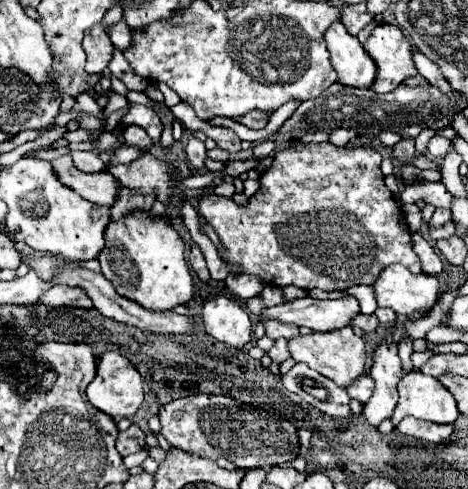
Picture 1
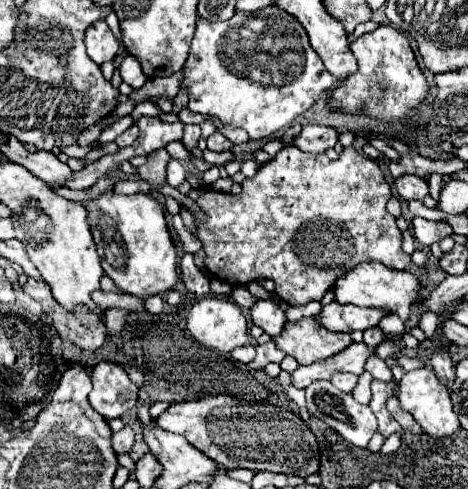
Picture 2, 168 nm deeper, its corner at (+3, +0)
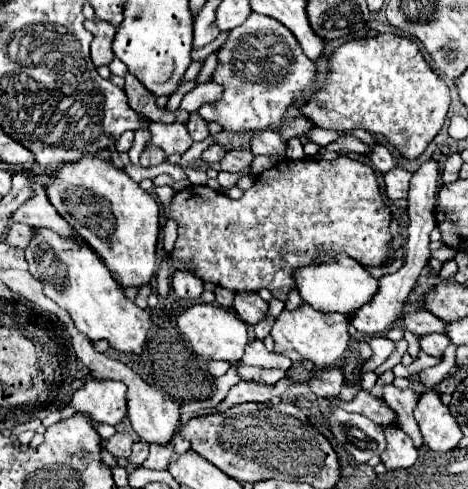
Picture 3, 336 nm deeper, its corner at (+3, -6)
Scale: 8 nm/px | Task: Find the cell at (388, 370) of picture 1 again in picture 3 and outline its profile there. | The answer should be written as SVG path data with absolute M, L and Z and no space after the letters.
M385 428L387 432L387 450L381 454L381 462L389 472L411 468L417 462L417 450L399 428Z

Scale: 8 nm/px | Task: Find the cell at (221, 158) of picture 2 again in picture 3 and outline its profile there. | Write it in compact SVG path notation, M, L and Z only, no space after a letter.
M231 150L225 154L225 158L219 162L221 170L225 172L241 172L245 166L249 166L253 160L251 150Z

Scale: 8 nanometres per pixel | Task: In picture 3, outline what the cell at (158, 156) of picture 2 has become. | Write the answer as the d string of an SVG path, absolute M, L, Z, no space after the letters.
M145 148L141 154L141 166L155 166L165 162L165 152L159 148Z

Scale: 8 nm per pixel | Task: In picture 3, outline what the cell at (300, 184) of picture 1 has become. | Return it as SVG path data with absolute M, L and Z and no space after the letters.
M337 156L335 160L331 162L325 162L325 160L281 160L277 166L273 166L271 170L265 170L261 176L255 178L255 184L245 190L243 198L239 200L231 200L227 194L221 194L217 190L211 190L207 186L189 186L181 192L175 192L173 200L169 206L163 208L165 210L165 216L167 218L173 218L177 222L177 230L179 230L179 236L177 236L177 242L175 242L175 248L171 252L171 258L173 258L173 268L175 270L189 270L193 272L195 276L199 276L201 280L205 282L213 282L215 286L223 286L223 288L229 288L233 292L241 292L241 290L247 290L247 292L259 292L261 288L267 288L271 290L271 294L279 300L285 300L287 298L287 292L295 288L295 280L293 280L293 272L295 268L303 266L303 264L315 264L315 262L331 262L333 256L337 252L343 252L347 256L351 256L353 260L359 260L361 264L371 264L371 266L383 266L387 264L389 260L389 250L391 250L391 230L389 230L389 224L391 224L391 210L389 206L385 204L385 200L381 198L381 190L379 190L379 184L377 184L377 178L375 178L375 172L371 166L363 164L363 162L357 162L357 160L351 160L347 156Z

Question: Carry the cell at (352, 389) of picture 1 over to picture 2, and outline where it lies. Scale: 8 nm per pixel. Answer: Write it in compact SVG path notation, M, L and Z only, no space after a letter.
M335 374L331 382L343 392L353 392L353 388L357 386L357 376L355 374Z

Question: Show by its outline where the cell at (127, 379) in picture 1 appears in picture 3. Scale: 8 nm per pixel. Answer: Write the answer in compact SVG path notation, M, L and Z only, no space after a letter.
M89 380L73 394L69 406L61 414L61 420L73 414L87 414L97 424L115 426L127 414L125 392L127 388L123 382Z

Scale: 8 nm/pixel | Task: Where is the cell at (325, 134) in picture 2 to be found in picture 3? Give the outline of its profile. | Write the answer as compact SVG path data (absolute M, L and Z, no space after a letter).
M263 130L263 132L255 132L251 136L251 152L255 156L259 154L285 154L287 146L281 142L279 132L275 130Z

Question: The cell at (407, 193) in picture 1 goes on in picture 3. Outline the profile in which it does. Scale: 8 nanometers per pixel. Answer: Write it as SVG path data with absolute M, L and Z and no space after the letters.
M393 168L393 170L383 174L383 182L385 182L385 194L387 194L389 200L407 198L411 172L407 172L403 168Z

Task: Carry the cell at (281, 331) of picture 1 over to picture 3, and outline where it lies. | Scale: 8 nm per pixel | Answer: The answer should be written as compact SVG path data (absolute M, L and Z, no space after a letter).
M235 292L233 310L241 316L247 324L257 324L265 318L269 304L257 292Z

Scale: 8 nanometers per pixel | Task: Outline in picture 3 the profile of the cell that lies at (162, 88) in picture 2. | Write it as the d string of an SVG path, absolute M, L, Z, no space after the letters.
M229 31L220 32L219 36L211 43L205 45L203 48L193 50L191 52L192 60L205 60L212 52L216 51L227 40Z

